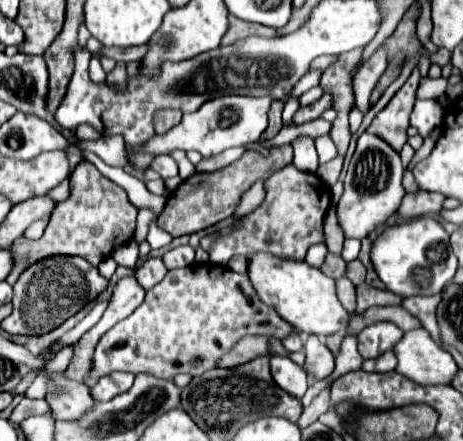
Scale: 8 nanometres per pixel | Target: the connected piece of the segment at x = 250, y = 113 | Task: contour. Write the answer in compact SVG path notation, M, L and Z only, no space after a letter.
M227 94L213 100L207 100L197 112L183 114L183 120L177 128L171 128L165 136L155 136L145 144L145 152L169 154L171 150L197 150L205 158L217 156L227 148L245 146L259 142L261 132L267 128L267 112L273 104L271 96L237 96Z

